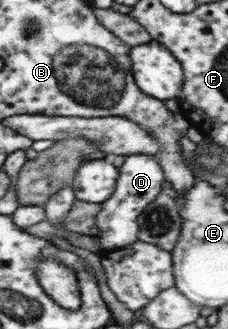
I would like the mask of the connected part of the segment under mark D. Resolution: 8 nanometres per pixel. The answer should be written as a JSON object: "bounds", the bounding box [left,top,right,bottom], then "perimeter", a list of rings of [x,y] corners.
{"bounds":[96,154,165,256],"perimeter":[[[134,154],[126,157],[123,166],[119,169],[114,193],[108,200],[101,203],[101,208],[96,215],[96,226],[100,232],[96,236],[100,240],[97,254],[104,256],[104,253],[128,248],[139,241],[140,225],[137,218],[163,193],[164,181],[165,175],[156,157],[148,154]]]}

